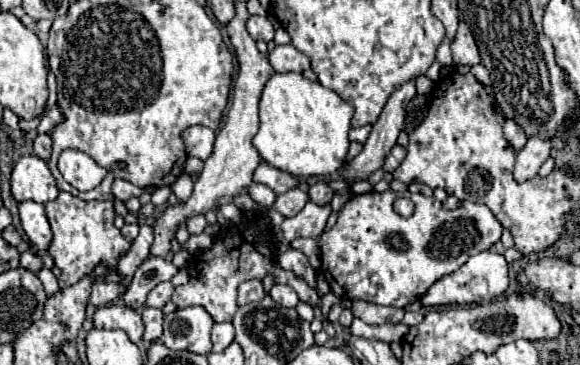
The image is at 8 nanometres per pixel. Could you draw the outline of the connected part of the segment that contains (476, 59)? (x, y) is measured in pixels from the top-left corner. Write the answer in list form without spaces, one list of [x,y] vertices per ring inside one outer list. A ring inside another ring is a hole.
[[[460,22],[458,34],[456,34],[454,42],[450,44],[450,48],[452,48],[454,64],[474,66],[474,64],[480,64],[482,62],[480,52],[478,52],[478,46],[476,46],[476,40],[474,40],[470,28],[466,26],[466,22]]]

